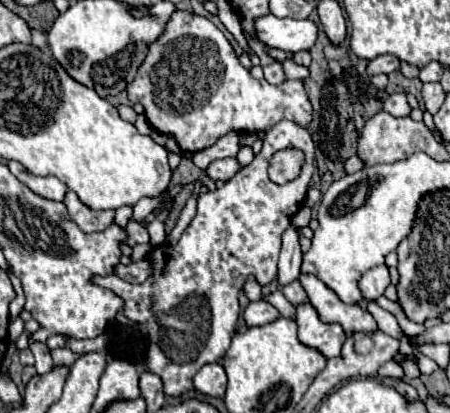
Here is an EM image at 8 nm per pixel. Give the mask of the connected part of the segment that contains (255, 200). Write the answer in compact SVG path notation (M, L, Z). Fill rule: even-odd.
M280 121L266 133L266 141L262 145L260 155L254 157L254 161L240 169L230 181L226 181L220 189L208 191L204 195L198 195L196 199L196 215L182 233L180 241L174 247L168 247L168 243L154 247L148 253L148 261L152 267L150 277L144 283L128 283L120 279L118 275L94 275L92 283L100 285L104 289L110 289L124 301L124 315L140 327L144 337L148 337L148 351L144 359L144 367L158 375L164 383L164 393L170 397L180 397L186 391L192 389L194 375L208 363L216 363L224 357L226 349L230 347L230 341L236 333L236 323L240 317L238 307L238 293L242 291L242 285L248 275L254 275L260 285L266 285L274 279L274 273L278 273L278 253L282 245L282 233L290 227L292 215L302 207L306 189L310 183L314 171L314 143L306 129L294 125L292 121ZM288 145L294 145L296 149L308 151L308 161L302 165L300 175L284 185L276 185L268 179L268 163L276 151L286 149Z

